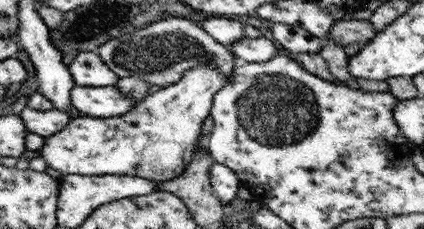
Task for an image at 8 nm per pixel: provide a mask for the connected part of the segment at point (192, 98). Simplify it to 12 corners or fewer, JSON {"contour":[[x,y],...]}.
{"contour":[[194,65],[123,115],[76,114],[38,157],[61,175],[171,181],[226,77]]}

